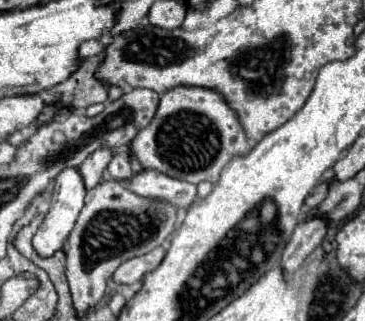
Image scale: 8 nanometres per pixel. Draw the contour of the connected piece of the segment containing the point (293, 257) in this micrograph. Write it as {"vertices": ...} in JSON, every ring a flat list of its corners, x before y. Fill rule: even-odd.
{"vertices":[[313,218,307,222,299,222,291,240,287,242,281,258,281,266,285,274,295,272,303,260,319,246,323,236,327,234,327,222,323,218]]}

